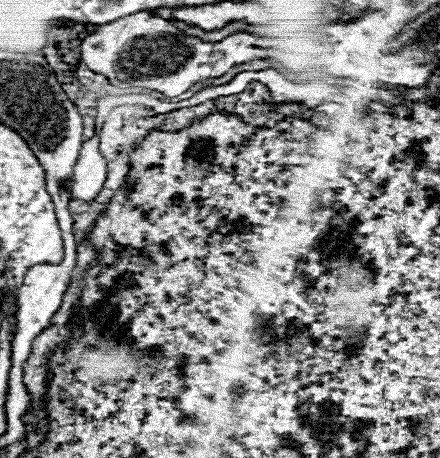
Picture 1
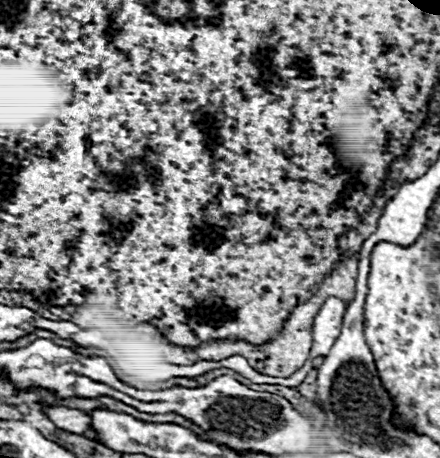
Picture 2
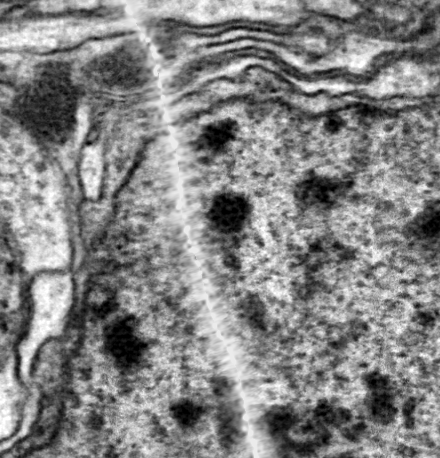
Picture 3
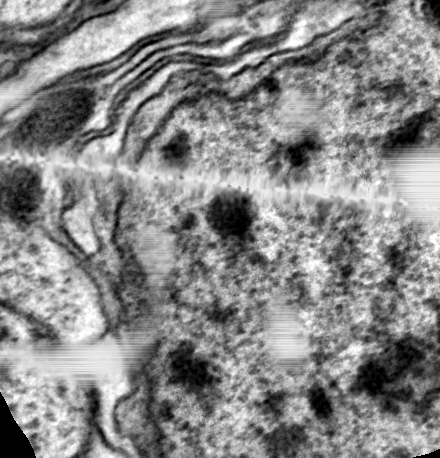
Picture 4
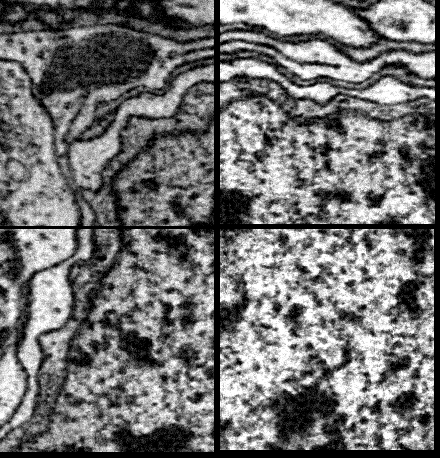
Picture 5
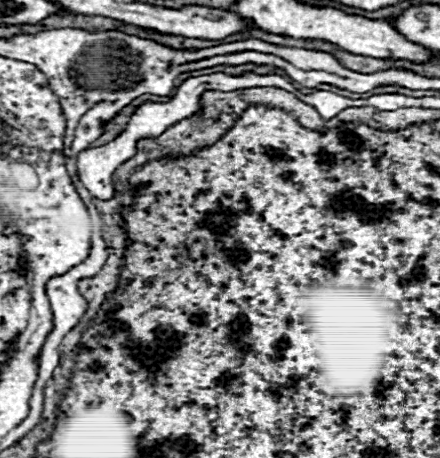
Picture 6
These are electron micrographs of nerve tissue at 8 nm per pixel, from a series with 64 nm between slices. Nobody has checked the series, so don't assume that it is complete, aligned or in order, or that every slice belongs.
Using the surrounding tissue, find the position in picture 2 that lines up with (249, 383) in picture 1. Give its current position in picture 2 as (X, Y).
(235, 67)

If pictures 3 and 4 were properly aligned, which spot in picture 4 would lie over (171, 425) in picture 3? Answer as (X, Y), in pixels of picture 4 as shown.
(266, 422)

